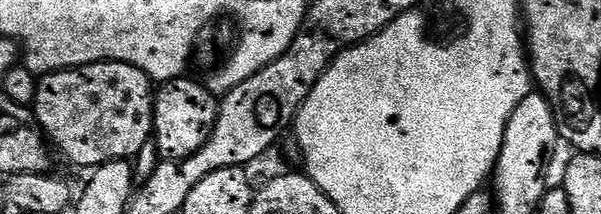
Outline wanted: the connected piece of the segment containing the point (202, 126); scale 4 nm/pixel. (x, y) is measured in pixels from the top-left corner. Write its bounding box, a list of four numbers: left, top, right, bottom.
[154,76,218,160]

